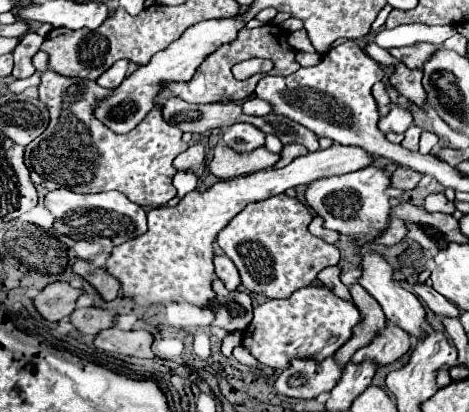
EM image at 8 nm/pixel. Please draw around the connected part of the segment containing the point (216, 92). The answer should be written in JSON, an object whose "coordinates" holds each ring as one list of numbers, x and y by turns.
{"coordinates":[[262,25,262,27,256,27,256,29,248,29,244,27,240,33,238,33,238,39,232,41,232,43,226,43,222,45,220,49,216,49,216,53,208,55,202,65,198,67,198,71,194,73,192,81,172,81,166,85,166,89,170,89,172,95,188,101,188,103,218,103,218,101,242,101,246,97,250,97,254,93,254,87,260,79,260,75,254,75,246,81,238,81,234,79,232,75,232,65,244,61,244,59,252,59,252,57,264,57,264,59,270,59,274,63,274,69,270,71,272,75,292,75,300,69,300,65,296,63,296,49,292,49,288,45,288,31,278,27,278,25]]}

